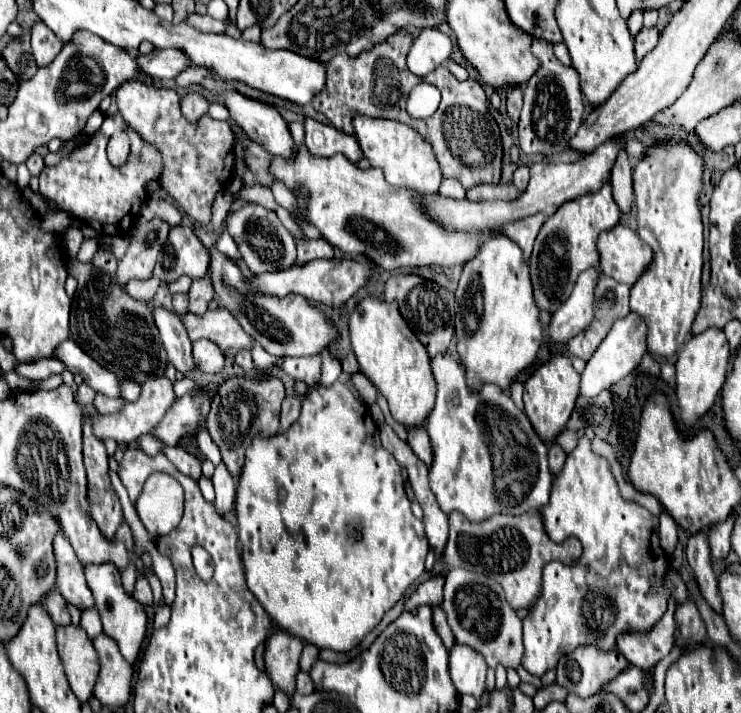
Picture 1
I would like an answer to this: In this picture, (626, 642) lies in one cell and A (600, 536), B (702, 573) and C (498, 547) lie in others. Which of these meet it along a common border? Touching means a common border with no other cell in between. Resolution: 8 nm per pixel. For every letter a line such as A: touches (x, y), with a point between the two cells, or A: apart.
A: touches (642, 630)
B: apart
C: apart

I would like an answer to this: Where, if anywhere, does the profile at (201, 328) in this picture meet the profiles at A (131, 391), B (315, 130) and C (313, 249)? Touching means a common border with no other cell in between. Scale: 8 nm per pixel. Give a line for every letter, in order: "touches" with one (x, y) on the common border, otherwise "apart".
A: apart
B: apart
C: apart

